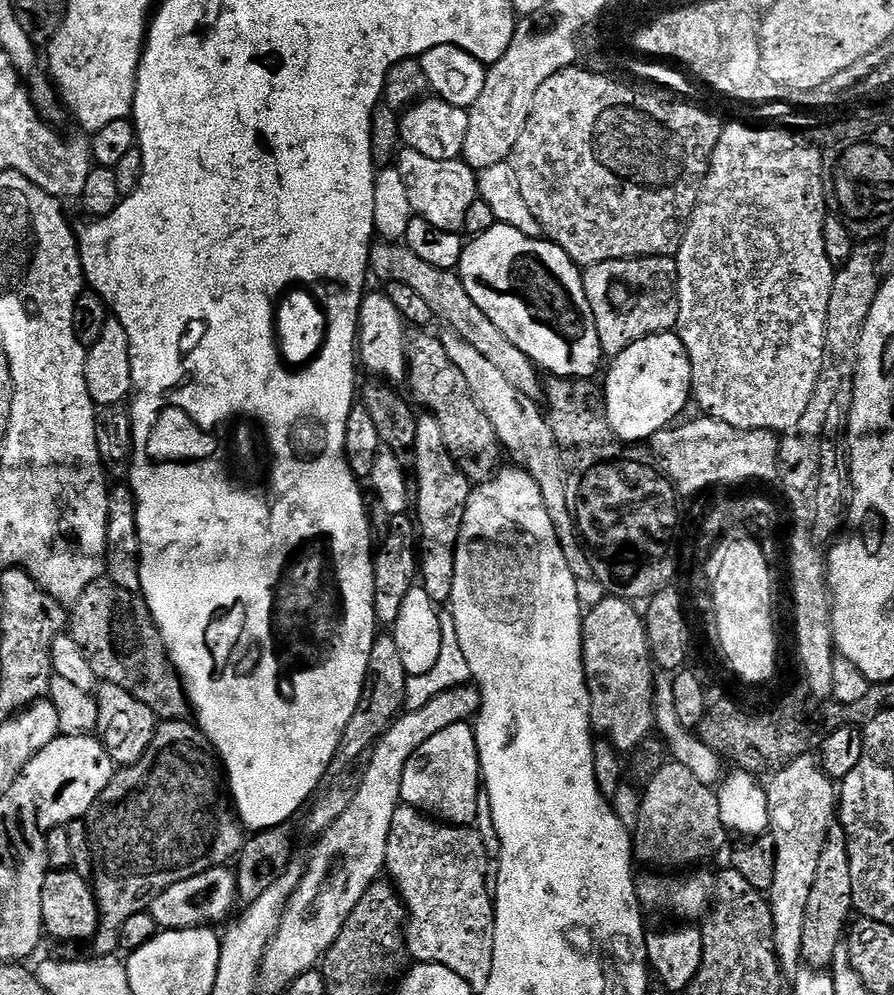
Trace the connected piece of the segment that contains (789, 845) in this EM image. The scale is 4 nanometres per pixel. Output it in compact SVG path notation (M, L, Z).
M804 753L794 759L785 768L779 769L765 787L767 794L767 810L769 835L774 838L776 861L774 862L774 882L768 891L768 905L772 911L774 922L774 950L780 963L780 970L785 977L795 977L802 967L802 929L806 923L806 902L810 899L810 889L814 887L814 874L818 871L818 854L822 854L822 846L826 834L834 823L838 808L838 794L835 783L828 778L819 759L811 753Z

